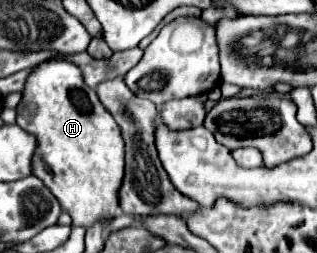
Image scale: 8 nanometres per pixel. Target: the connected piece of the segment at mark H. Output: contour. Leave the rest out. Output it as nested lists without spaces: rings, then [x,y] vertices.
[[[49,59],[33,67],[25,81],[21,101],[17,105],[17,125],[37,139],[35,157],[31,159],[31,169],[57,197],[61,207],[73,217],[73,225],[91,227],[99,217],[111,219],[119,207],[119,187],[123,183],[125,167],[125,143],[121,131],[111,117],[111,113],[99,101],[95,89],[85,85],[81,69],[71,61]]]

